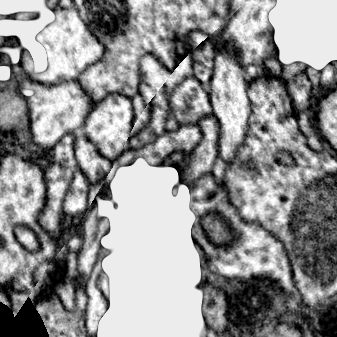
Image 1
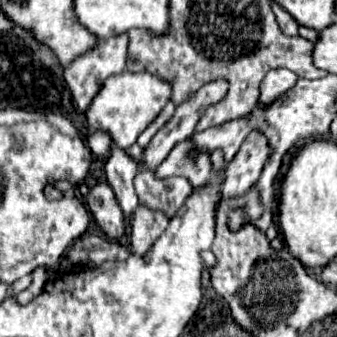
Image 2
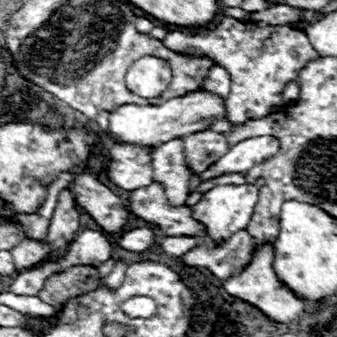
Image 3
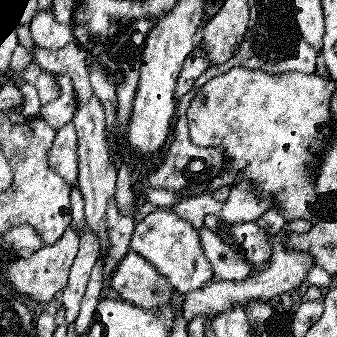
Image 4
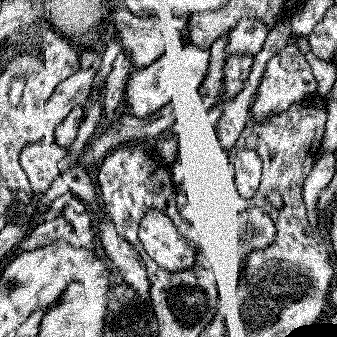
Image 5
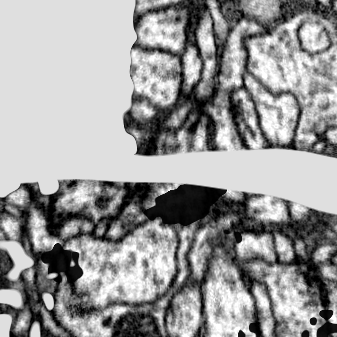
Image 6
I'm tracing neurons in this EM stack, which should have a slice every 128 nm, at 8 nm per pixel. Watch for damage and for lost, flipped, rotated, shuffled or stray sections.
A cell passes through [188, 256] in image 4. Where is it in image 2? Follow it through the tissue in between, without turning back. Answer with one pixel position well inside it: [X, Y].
[126, 105]

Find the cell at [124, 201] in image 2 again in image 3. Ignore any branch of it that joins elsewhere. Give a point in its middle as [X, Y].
[148, 203]

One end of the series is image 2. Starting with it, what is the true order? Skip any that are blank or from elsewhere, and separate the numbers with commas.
2, 3, 1, 5, 6, 4

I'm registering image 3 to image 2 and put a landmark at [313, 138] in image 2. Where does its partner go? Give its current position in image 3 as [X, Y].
[227, 38]

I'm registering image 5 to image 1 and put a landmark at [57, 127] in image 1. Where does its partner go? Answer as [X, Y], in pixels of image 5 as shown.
[101, 52]

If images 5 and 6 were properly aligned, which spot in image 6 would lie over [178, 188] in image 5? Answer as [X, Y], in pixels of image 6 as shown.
[131, 206]

